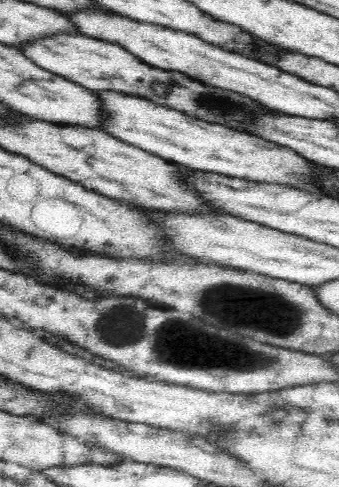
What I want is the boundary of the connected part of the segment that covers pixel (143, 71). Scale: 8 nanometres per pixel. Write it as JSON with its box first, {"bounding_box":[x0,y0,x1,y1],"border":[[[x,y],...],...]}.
{"bounding_box":[19,35,271,134],"border":[[[53,35],[19,48],[35,65],[96,92],[116,92],[142,98],[186,114],[195,121],[214,123],[243,134],[254,134],[252,120],[271,111],[251,97],[205,84],[186,74],[143,63],[119,44],[85,35]]]}

